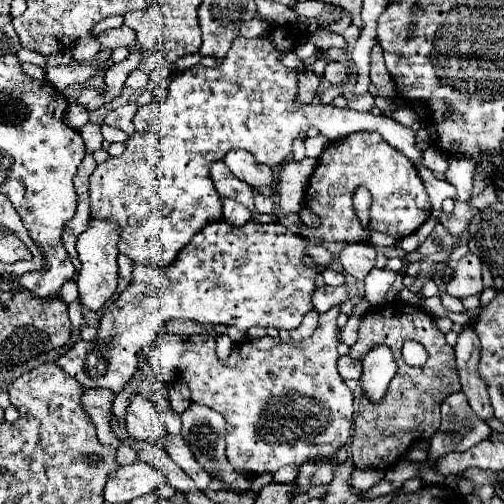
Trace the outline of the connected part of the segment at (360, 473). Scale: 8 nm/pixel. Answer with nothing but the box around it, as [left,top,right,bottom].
[352,467,384,489]

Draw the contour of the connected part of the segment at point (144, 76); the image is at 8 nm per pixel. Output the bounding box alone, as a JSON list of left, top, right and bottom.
[126,69,148,89]

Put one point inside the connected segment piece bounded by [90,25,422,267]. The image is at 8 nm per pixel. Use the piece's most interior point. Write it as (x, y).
(159, 193)

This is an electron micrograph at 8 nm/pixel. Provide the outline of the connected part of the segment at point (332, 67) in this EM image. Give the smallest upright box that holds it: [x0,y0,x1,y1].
[324,63,348,85]

